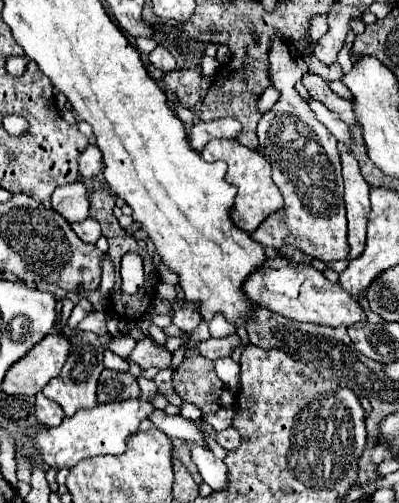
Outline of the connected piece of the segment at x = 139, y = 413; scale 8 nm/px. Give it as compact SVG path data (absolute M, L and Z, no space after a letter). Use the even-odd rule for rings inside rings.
M128 399L116 403L100 403L92 409L80 409L72 417L64 417L58 427L28 427L24 431L32 455L36 455L48 469L72 469L82 459L94 455L122 455L126 451L126 439L138 431L142 419L154 411L152 403Z

